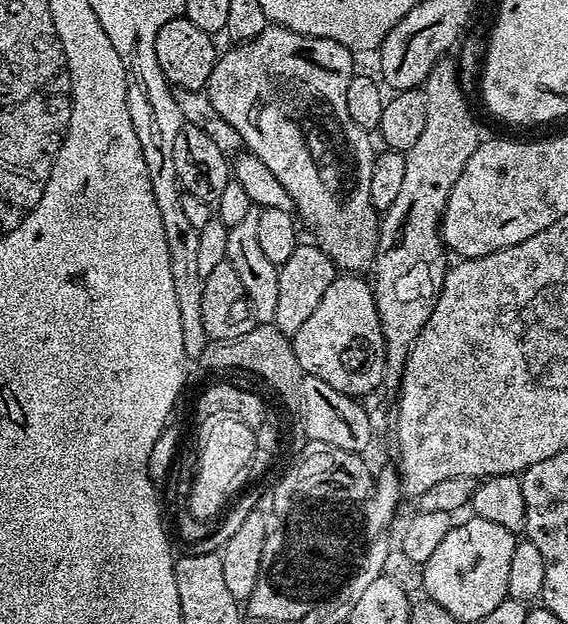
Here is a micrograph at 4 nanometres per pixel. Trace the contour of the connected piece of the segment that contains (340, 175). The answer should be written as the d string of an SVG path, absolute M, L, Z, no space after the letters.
M271 24L265 30L261 30L261 34L257 34L255 39L244 40L231 47L235 48L229 49L224 56L222 53L215 61L213 74L209 74L205 93L209 102L212 103L213 109L217 110L229 122L229 125L241 134L243 148L253 153L261 162L265 162L265 166L269 166L270 173L277 178L277 182L281 182L281 186L285 188L289 198L293 198L294 215L302 223L304 220L311 227L311 232L315 235L312 236L314 243L318 244L321 251L335 263L336 269L347 274L366 273L366 268L368 271L375 263L381 216L376 212L373 202L369 198L369 177L373 175L373 162L377 155L377 148L371 145L372 133L352 122L349 118L349 106L345 106L345 90L349 90L349 82L357 74L356 57L350 48L345 47L341 42L333 42L333 38L317 38L309 34L301 34L288 28L282 28L280 24Z

